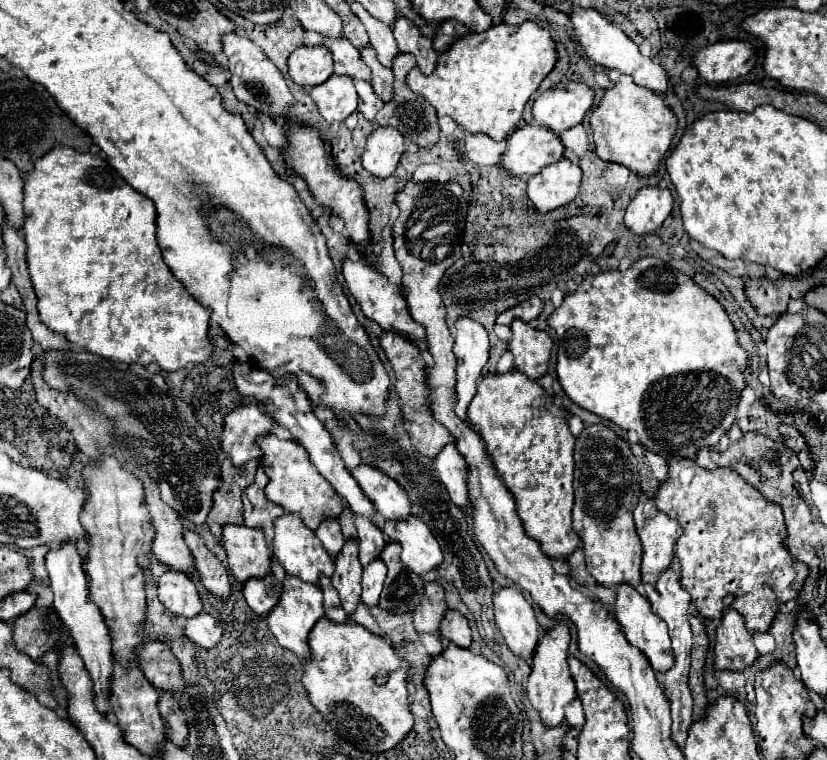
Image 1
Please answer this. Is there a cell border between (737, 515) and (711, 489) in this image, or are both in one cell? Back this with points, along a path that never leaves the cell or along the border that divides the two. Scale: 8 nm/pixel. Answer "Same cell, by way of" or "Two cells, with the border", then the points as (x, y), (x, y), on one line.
Same cell, by way of (726, 498)

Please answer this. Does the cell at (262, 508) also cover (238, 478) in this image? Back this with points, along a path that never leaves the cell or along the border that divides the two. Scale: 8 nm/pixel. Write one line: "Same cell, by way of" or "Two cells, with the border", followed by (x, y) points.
Two cells, with the border (243, 524), (244, 506), (241, 496), (244, 489), (254, 482), (256, 471), (261, 466)

